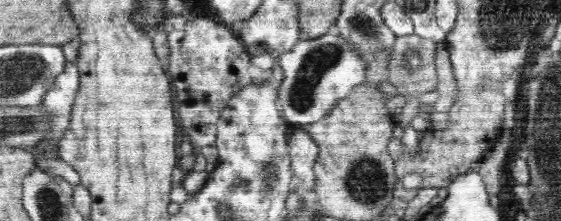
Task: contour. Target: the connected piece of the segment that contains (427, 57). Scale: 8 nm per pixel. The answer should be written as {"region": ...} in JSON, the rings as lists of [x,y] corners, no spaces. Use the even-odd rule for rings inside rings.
{"region":[[[416,35],[401,36],[397,37],[395,47],[392,48],[392,53],[390,53],[390,61],[388,61],[388,81],[400,91],[401,95],[404,95],[408,99],[408,104],[400,110],[402,114],[397,117],[398,124],[403,128],[410,127],[411,121],[418,116],[421,95],[428,93],[428,91],[434,91],[436,85],[438,85],[437,68],[434,64],[435,48],[436,43],[430,39]]]}

